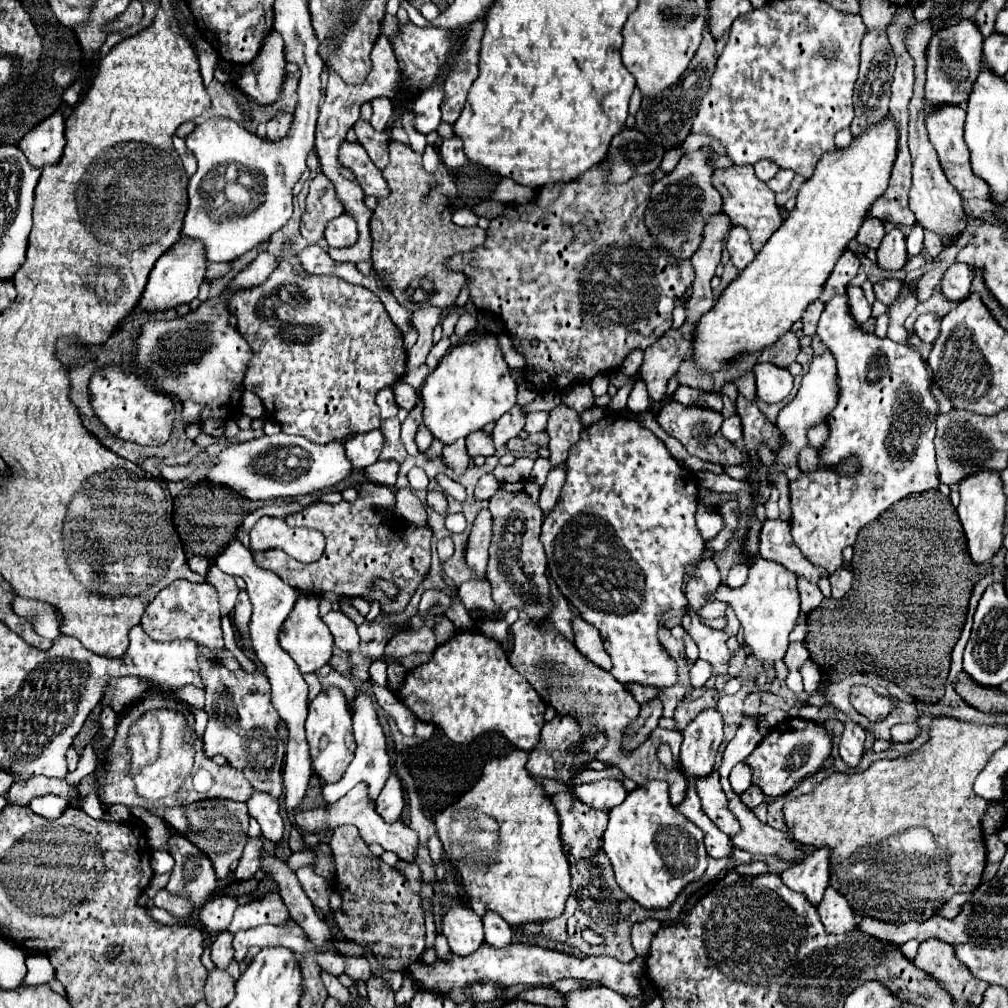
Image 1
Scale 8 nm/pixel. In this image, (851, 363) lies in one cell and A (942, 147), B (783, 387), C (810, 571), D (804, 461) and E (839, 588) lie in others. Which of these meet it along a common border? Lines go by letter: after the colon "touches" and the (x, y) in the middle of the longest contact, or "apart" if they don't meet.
A: apart
B: apart
C: touches (803, 553)
D: touches (816, 466)
E: touches (835, 569)

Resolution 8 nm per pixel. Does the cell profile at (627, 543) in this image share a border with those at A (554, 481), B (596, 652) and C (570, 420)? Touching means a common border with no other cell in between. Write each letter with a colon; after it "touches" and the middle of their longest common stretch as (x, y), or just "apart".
A: touches (559, 493)
B: touches (600, 639)
C: touches (571, 446)

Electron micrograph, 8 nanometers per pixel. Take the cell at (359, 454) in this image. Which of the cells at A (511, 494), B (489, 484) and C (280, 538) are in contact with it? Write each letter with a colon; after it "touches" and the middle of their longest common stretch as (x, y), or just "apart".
A: apart
B: apart
C: apart

